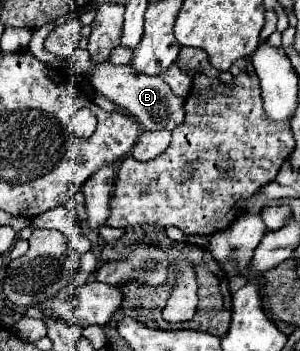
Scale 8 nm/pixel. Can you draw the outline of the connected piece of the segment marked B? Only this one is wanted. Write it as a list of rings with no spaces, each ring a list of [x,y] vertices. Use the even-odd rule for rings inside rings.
[[[76,48],[69,60],[76,74],[86,76],[96,92],[132,114],[146,130],[174,130],[180,122],[184,122],[184,100],[174,96],[160,76],[140,76],[130,66],[116,66],[108,60],[94,62],[88,50],[82,48]]]

